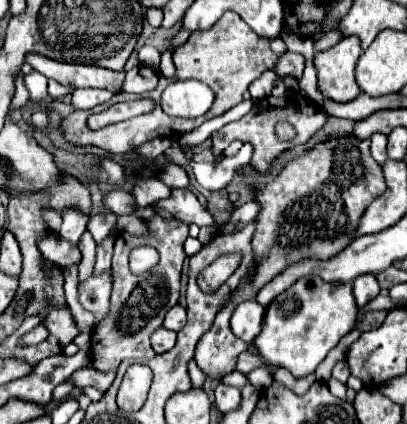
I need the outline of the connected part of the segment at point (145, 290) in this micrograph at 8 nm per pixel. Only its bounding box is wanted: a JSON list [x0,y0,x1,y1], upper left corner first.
[91,212,189,370]

